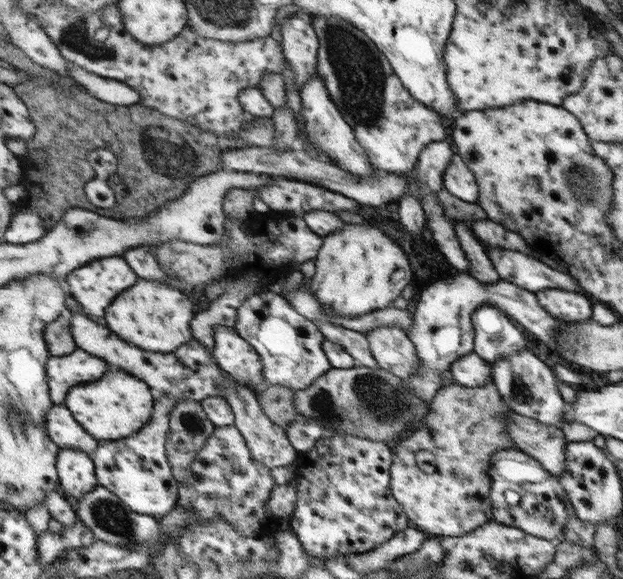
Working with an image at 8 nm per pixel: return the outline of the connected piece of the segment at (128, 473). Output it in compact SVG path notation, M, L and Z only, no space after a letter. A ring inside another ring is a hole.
M155 392L155 412L152 420L139 433L117 441L100 439L94 451L96 474L99 484L120 497L134 512L148 516L169 515L179 502L179 484L168 460L168 435L171 415L177 406L176 397Z

